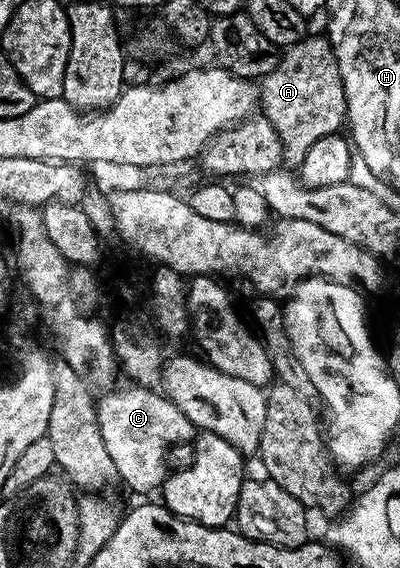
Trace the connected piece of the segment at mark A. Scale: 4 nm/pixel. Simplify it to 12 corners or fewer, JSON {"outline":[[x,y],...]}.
{"outline":[[310,34],[261,79],[259,107],[299,168],[345,125],[332,44]]}

